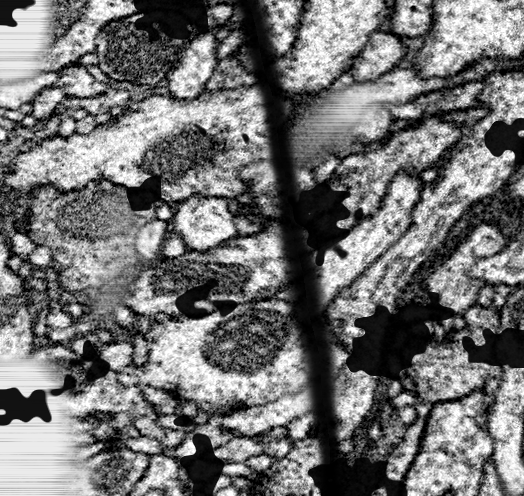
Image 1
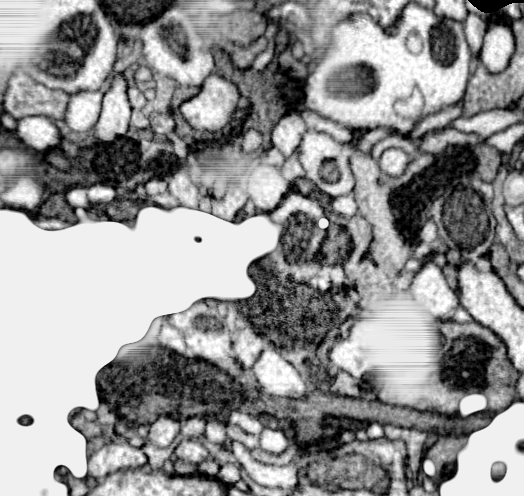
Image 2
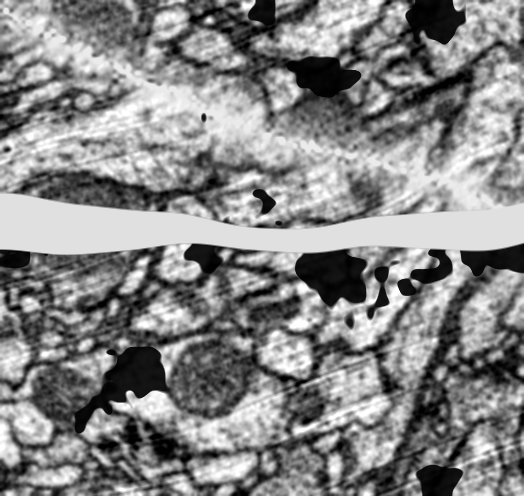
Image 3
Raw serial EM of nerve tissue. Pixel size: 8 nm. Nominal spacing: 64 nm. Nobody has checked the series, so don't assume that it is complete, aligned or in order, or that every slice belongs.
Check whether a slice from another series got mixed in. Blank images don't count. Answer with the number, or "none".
2

